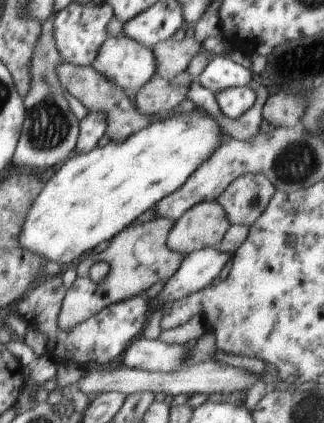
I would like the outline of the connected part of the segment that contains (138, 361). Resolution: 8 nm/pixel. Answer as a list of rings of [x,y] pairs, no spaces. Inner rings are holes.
[[[158,338],[133,339],[123,353],[122,365],[150,372],[179,370],[187,359],[187,351],[183,344],[168,344]]]

